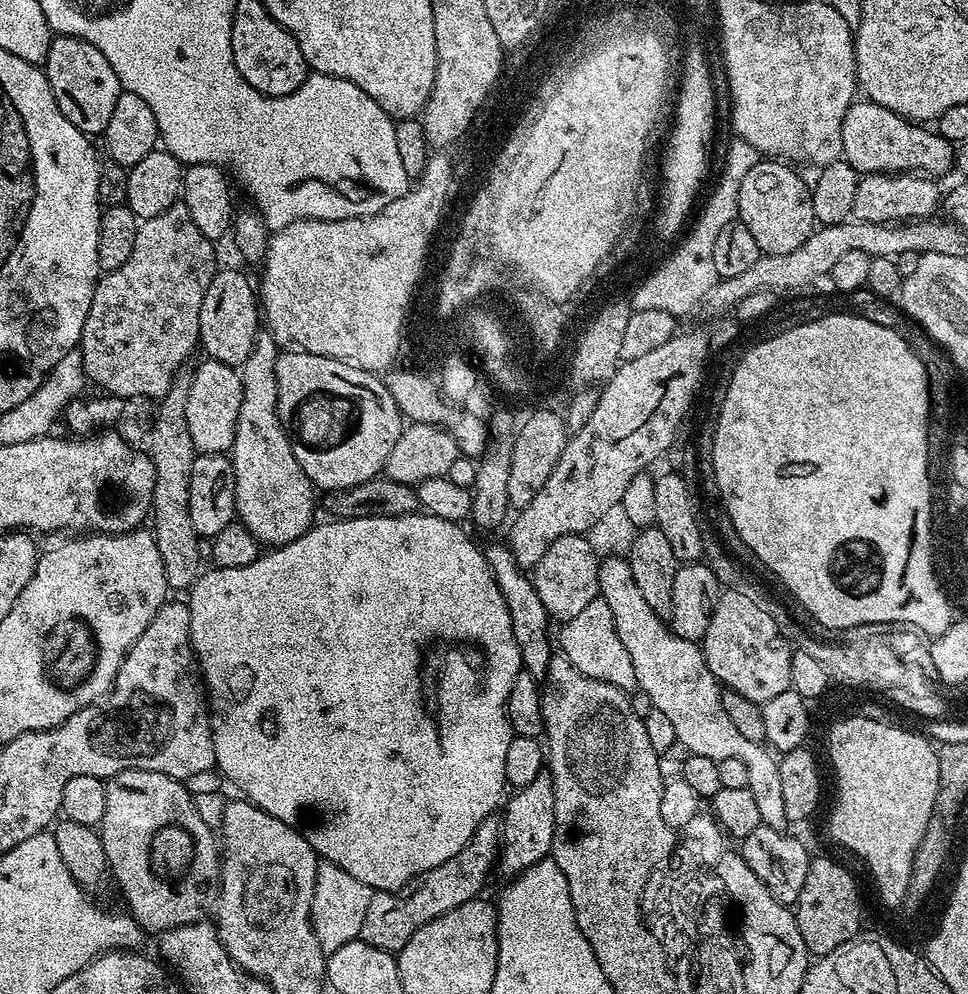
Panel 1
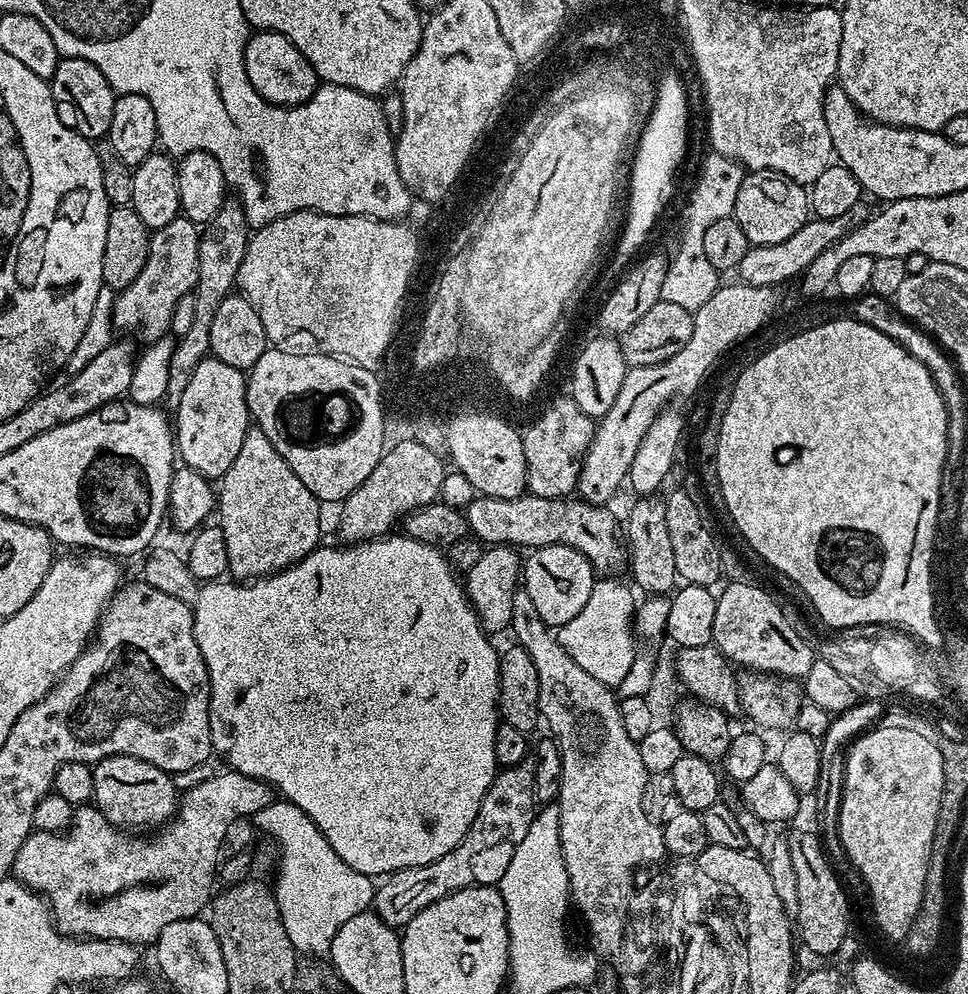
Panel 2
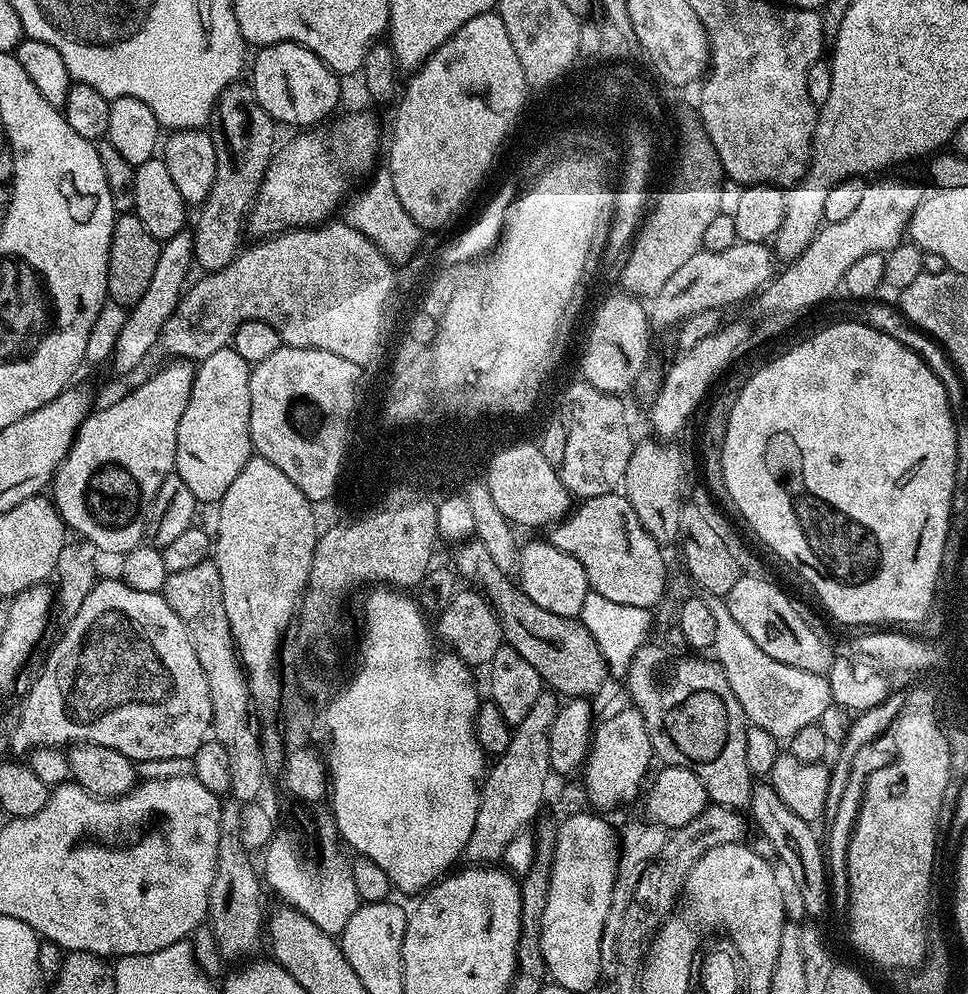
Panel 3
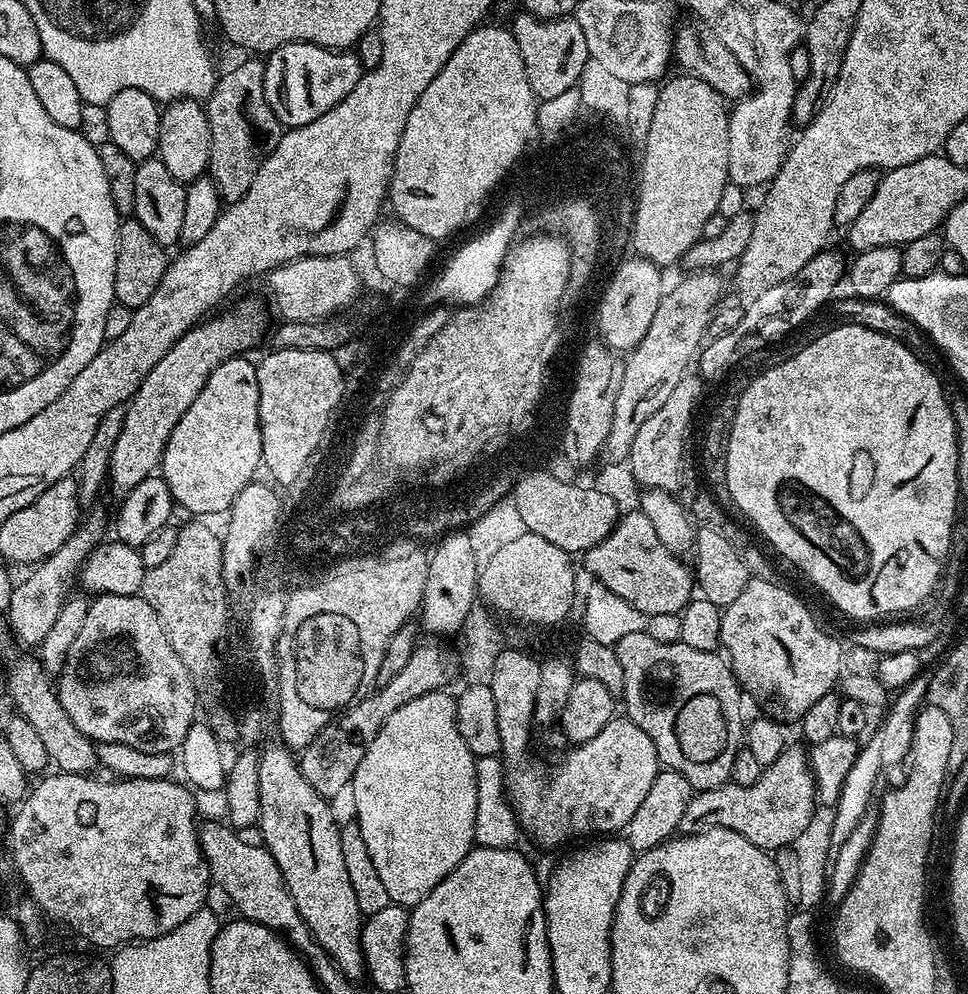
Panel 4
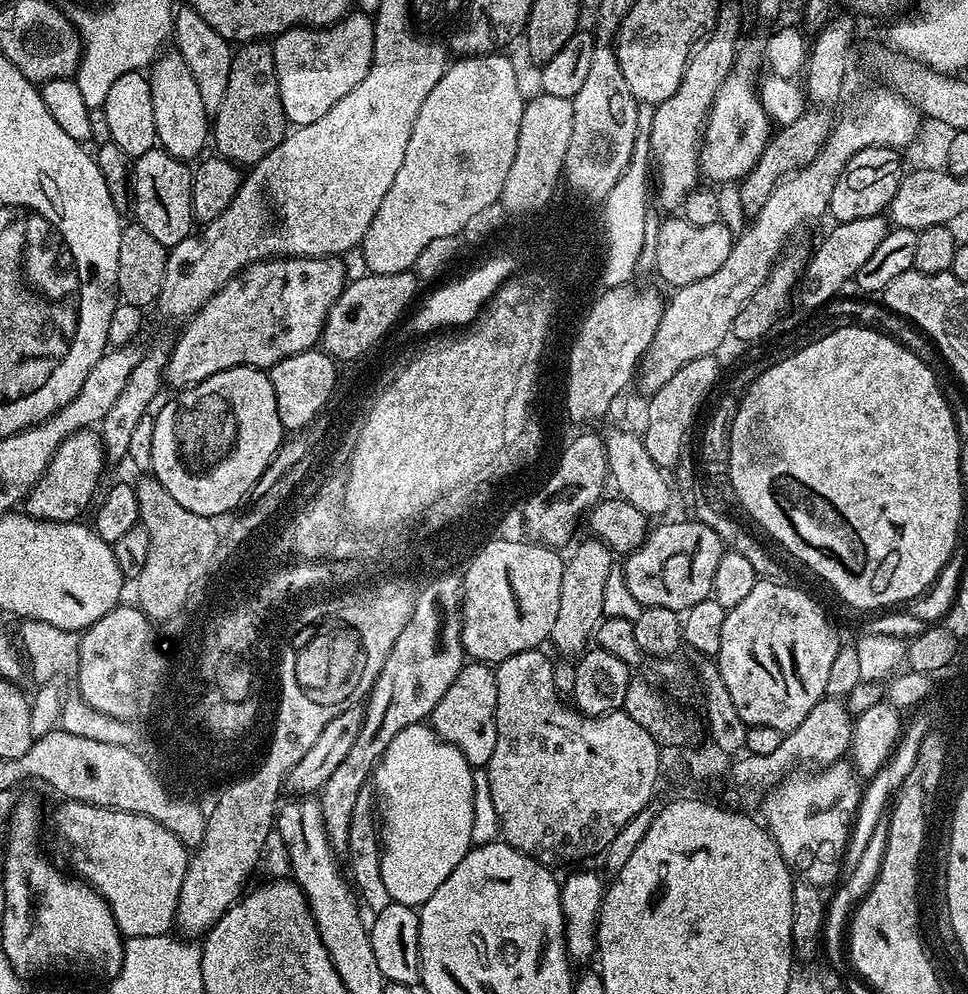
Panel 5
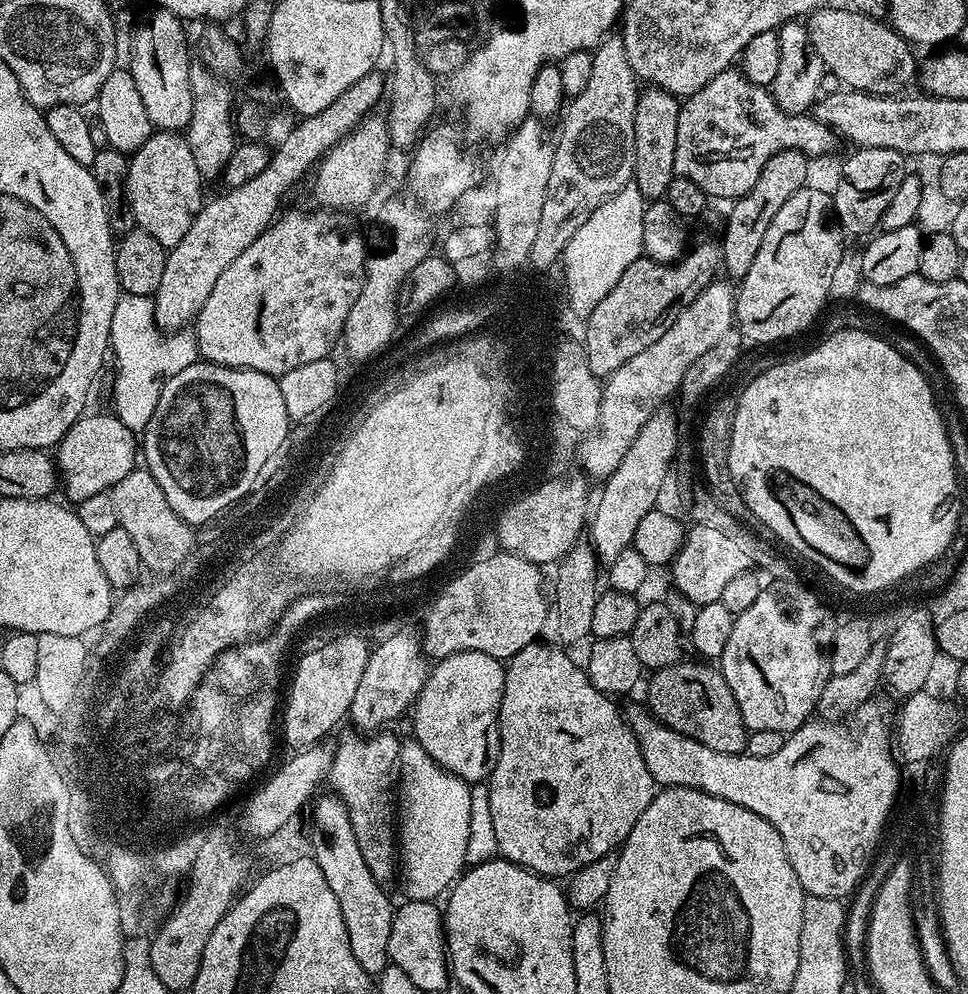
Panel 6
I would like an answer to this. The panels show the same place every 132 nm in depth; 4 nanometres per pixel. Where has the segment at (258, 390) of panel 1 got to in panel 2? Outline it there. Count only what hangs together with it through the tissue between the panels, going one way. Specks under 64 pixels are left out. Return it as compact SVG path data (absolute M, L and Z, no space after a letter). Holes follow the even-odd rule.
M249 427L246 438L242 438L242 450L238 450L238 458L234 458L234 466L230 466L230 470L226 470L226 474L218 484L218 516L220 512L218 527L220 527L222 534L226 538L228 572L231 575L236 575L237 577L233 577L237 581L251 582L273 576L276 572L282 572L292 564L298 564L302 558L309 556L315 548L321 547L320 508L322 508L321 501L317 500L314 494L310 494L310 490L306 490L306 486L302 486L302 481L298 479L298 474L294 474L294 470L290 470L290 466L286 466L286 458L282 458L282 454L278 454L278 450L274 450L274 445L271 444L270 438L266 438L266 434L262 434L260 428Z

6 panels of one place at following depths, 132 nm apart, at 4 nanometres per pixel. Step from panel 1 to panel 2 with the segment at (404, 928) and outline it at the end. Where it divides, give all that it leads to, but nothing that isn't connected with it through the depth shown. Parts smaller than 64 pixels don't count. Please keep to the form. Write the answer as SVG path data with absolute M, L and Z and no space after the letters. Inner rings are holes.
M526 759L521 764L500 768L490 782L490 790L486 790L486 798L482 798L482 806L478 806L474 822L470 822L470 830L466 830L466 838L433 864L391 873L383 881L385 884L375 889L376 915L391 928L400 930L411 922L414 914L426 910L426 906L438 902L438 898L446 898L463 888L473 888L475 884L499 885L502 874L506 874L506 866L510 866L510 858L514 858L514 850L518 850L518 842L526 838L526 830L530 830L530 822L537 811L533 761Z

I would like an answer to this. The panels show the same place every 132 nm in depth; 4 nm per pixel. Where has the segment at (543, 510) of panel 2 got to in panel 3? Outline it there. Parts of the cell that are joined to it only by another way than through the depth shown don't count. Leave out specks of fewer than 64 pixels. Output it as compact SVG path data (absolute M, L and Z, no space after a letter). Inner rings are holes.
M619 491L581 499L559 524L551 525L551 532L552 545L582 562L591 591L602 594L602 598L610 598L610 602L622 602L622 606L642 606L649 610L656 608L654 606L663 596L664 586L668 582L668 568L660 553L663 552L662 546L654 542L650 534L646 534L642 522L638 522L638 514L634 514L634 506L630 506Z

